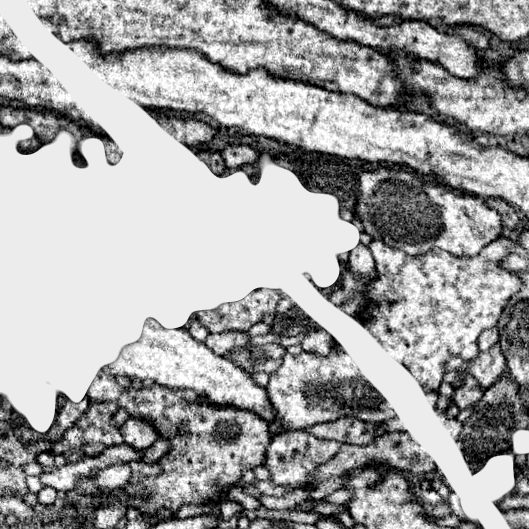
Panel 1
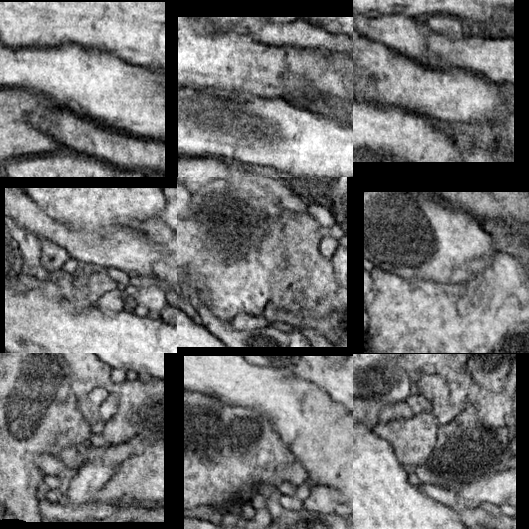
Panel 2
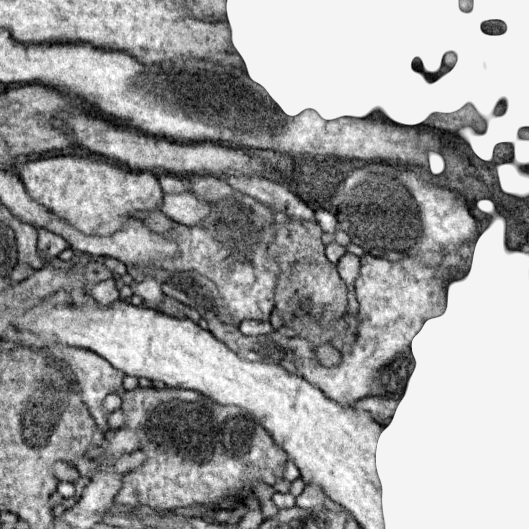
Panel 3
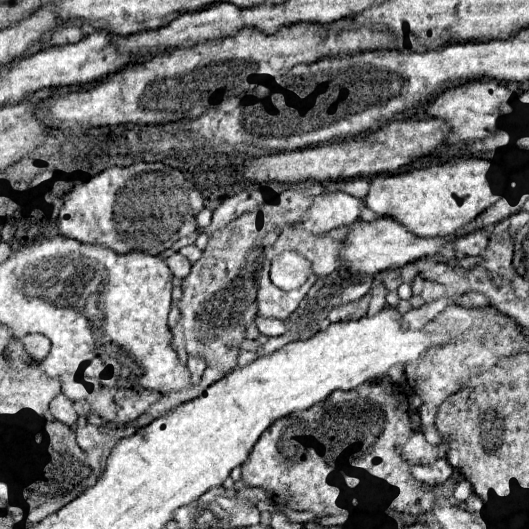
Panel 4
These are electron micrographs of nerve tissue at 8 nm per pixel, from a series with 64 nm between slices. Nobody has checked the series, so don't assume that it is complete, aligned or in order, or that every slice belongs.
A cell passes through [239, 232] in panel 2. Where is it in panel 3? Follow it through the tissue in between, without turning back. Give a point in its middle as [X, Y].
[231, 235]

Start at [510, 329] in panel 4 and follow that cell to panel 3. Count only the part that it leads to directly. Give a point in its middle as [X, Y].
[96, 379]

